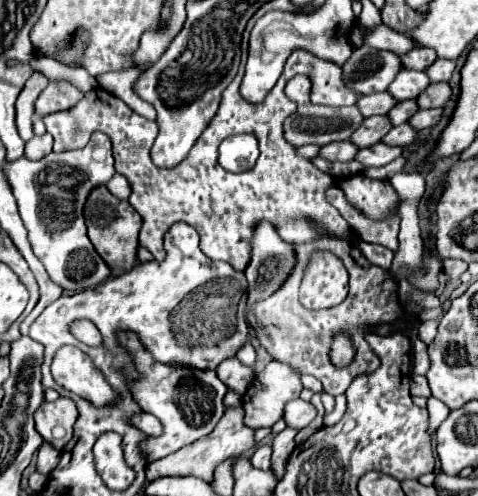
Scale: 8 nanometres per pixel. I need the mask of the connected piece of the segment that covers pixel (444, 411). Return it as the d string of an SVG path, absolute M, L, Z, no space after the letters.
M430 397L428 399L428 415L430 415L430 425L428 425L428 435L430 435L430 439L434 439L434 433L436 433L436 429L442 425L442 421L450 415L450 409L442 403L442 401L438 401L438 399L434 399L434 397Z

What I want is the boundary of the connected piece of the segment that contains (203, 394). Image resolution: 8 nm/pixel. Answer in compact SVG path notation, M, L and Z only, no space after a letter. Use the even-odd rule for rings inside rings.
M122 333L120 343L134 357L136 367L142 375L142 379L138 383L130 383L134 397L138 399L140 407L146 413L152 413L164 425L164 435L150 437L146 443L142 443L142 449L150 453L150 461L170 455L170 453L194 443L196 439L212 433L212 429L224 415L222 399L228 391L226 385L218 379L218 375L214 371L198 371L198 369L170 367L170 365L156 363L152 359L152 355L142 349L138 337L132 333Z

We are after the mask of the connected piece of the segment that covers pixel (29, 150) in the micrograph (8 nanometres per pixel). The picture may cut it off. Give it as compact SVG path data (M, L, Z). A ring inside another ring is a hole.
M44 133L42 137L36 135L32 141L26 143L26 157L28 159L42 159L50 151L52 151L52 137L48 133Z

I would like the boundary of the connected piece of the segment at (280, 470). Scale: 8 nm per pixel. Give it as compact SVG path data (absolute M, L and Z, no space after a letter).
M286 427L282 433L278 433L272 441L272 447L274 447L274 453L272 453L272 471L278 473L278 479L284 477L284 471L286 471L286 461L294 449L294 437L296 437L296 429L290 429Z

